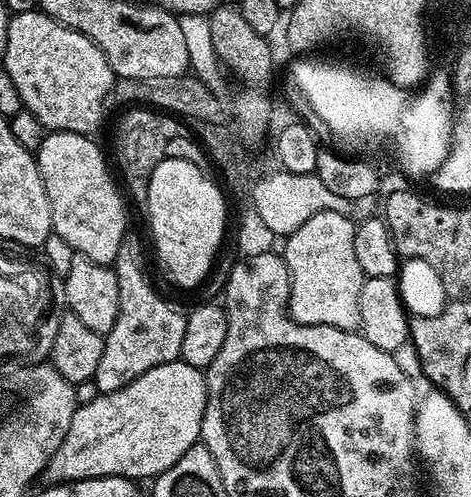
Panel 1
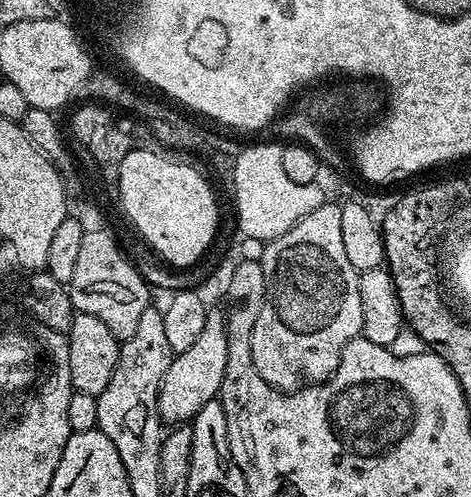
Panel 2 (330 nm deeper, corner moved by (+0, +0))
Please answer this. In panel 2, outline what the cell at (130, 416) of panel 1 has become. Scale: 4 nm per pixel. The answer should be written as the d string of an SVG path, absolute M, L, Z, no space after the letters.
M210 310L206 314L206 326L202 326L198 342L194 342L190 350L173 355L172 365L162 378L156 399L156 411L159 412L161 421L168 426L191 421L206 402L219 397L225 370L226 316L223 311Z

